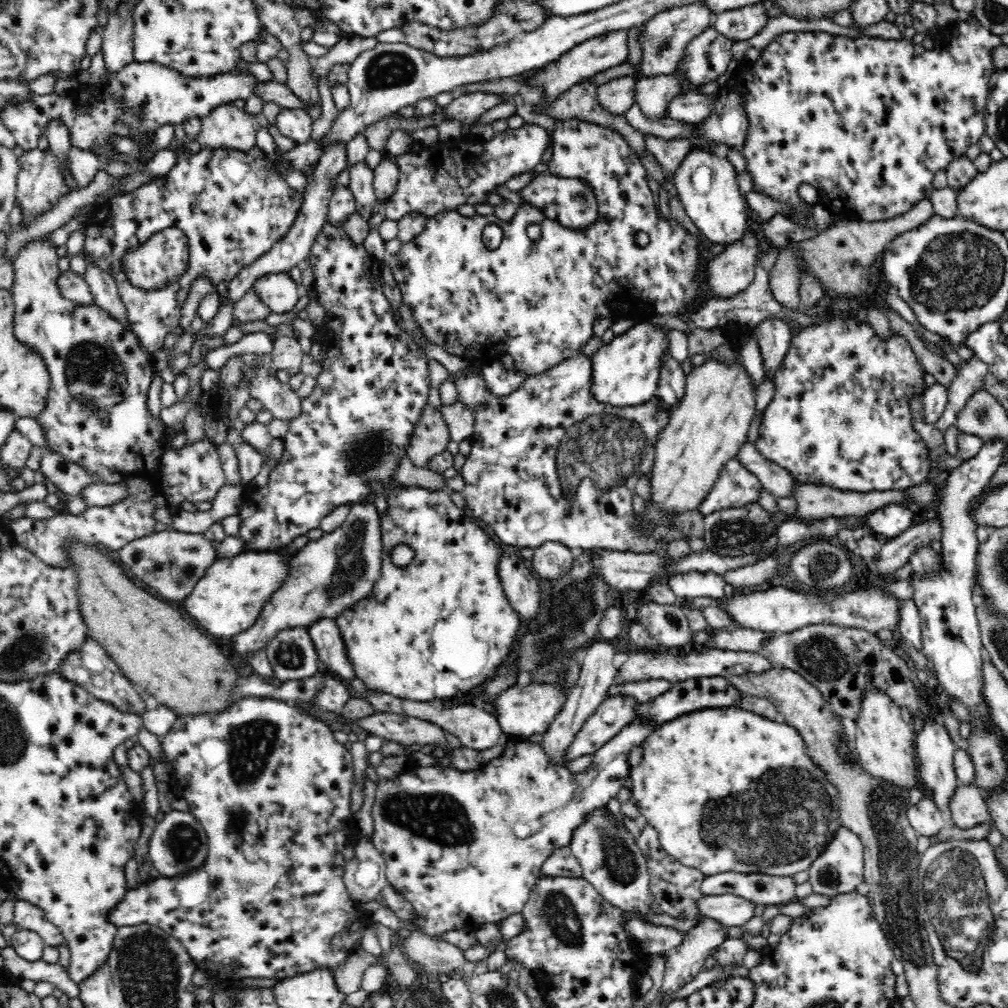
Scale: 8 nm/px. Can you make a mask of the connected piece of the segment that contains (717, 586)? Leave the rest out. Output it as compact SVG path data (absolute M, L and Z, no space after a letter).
M706 572L678 574L667 578L669 588L679 601L698 598L698 596L721 599L724 596L725 581L723 576Z

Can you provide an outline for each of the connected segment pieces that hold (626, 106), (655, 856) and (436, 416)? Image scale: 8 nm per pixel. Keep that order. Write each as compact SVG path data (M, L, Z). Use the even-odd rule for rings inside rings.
M622 75L597 86L600 109L614 116L624 115L635 104L636 77Z
M648 824L643 826L639 837L635 841L647 860L651 878L650 890L652 890L654 902L658 904L658 910L662 910L662 912L666 912L674 918L698 920L700 914L694 902L703 895L700 886L705 877L704 873L697 868L684 866L677 858L668 854L659 843L656 829Z
M428 404L412 434L407 457L416 468L421 469L426 467L436 454L444 452L450 440L448 425L441 411Z

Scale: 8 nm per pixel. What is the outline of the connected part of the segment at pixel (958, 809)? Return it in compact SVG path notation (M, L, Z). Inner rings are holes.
M974 784L956 787L956 794L952 798L949 810L951 824L964 829L972 828L991 818L986 804L986 794Z

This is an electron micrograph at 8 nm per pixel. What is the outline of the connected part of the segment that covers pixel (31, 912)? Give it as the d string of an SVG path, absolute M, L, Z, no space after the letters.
M15 899L13 924L20 929L37 932L46 945L58 947L66 944L58 927L46 918L45 912L40 907L31 902Z

